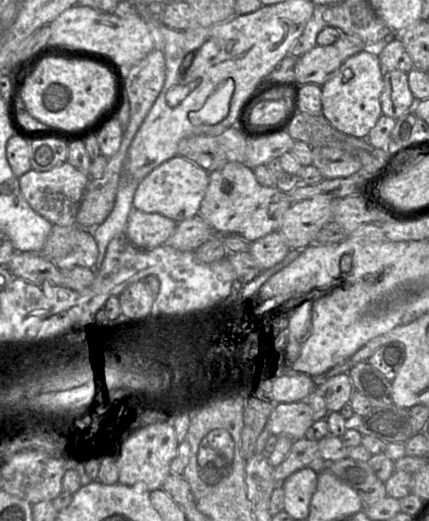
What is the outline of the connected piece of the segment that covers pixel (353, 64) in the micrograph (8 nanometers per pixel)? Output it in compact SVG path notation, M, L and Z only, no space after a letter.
M365 49L348 58L322 87L322 115L337 131L366 139L382 116L381 94L384 70L377 52Z

